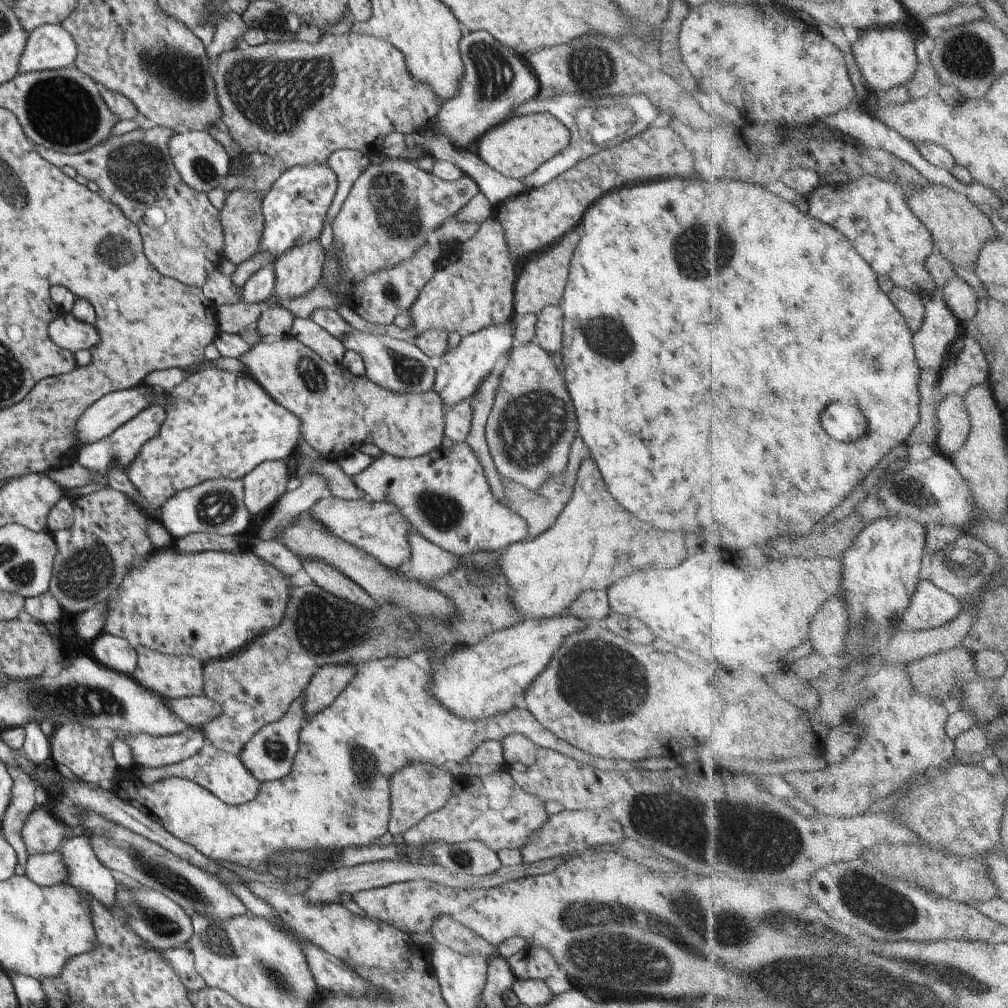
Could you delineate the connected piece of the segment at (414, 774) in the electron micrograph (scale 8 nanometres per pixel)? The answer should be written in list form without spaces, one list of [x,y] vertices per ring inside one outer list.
[[[415,763],[396,772],[390,780],[391,820],[388,831],[393,836],[405,835],[417,826],[425,815],[443,808],[456,789],[456,778],[446,768],[425,763]]]

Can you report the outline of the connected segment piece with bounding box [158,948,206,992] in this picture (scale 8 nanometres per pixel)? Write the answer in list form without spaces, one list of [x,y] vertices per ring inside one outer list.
[[[188,948],[169,949],[158,953],[161,960],[174,968],[180,982],[188,991],[200,991],[204,988],[205,981],[196,973],[194,954]]]

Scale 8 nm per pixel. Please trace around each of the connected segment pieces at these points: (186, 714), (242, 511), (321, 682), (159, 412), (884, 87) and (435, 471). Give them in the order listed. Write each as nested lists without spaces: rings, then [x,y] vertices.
[[[193,695],[189,698],[168,700],[169,708],[177,718],[180,718],[188,727],[202,728],[213,719],[221,716],[223,707],[206,696]]]
[[[243,478],[215,479],[199,483],[172,496],[160,510],[160,523],[174,540],[199,533],[216,537],[234,536],[247,531],[253,521],[244,505]]]
[[[351,663],[350,665],[329,665],[320,669],[303,691],[304,720],[310,719],[314,714],[330,706],[352,681],[357,668],[358,665]]]
[[[150,403],[140,413],[137,413],[131,420],[128,420],[123,426],[120,426],[110,437],[104,438],[99,442],[90,445],[80,445],[77,448],[77,461],[83,467],[90,471],[96,470],[107,478],[110,462],[116,460],[127,474],[127,468],[131,465],[138,455],[140,448],[153,437],[156,437],[160,424],[165,418],[165,408],[161,403]]]
[[[889,25],[886,28],[871,27],[860,35],[853,48],[855,59],[872,93],[883,95],[895,87],[908,87],[916,78],[920,64],[912,32],[906,28],[894,28]]]
[[[465,442],[456,443],[452,448],[440,447],[422,457],[392,457],[384,454],[351,480],[364,496],[374,501],[391,501],[423,538],[454,555],[472,555],[479,551],[497,553],[500,548],[518,543],[518,540],[528,536],[528,524],[494,498],[482,466]]]

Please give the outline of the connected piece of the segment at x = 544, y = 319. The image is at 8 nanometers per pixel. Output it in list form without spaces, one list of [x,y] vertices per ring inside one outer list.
[[[560,305],[546,306],[537,316],[536,341],[551,356],[563,348],[563,313]]]

